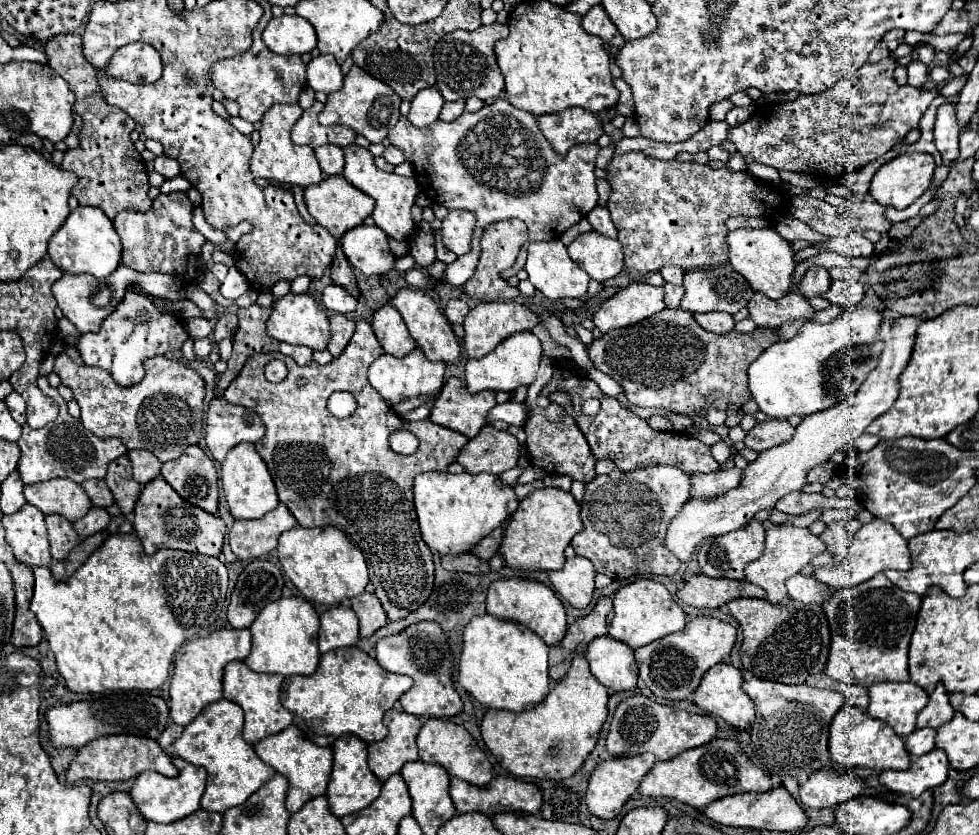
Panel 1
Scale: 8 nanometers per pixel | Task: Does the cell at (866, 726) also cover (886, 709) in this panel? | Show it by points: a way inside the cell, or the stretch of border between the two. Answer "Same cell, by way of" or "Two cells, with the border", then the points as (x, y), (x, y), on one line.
Two cells, with the border (867, 712), (873, 718), (878, 718), (879, 720), (885, 722), (885, 724), (888, 724), (902, 739), (904, 739)

